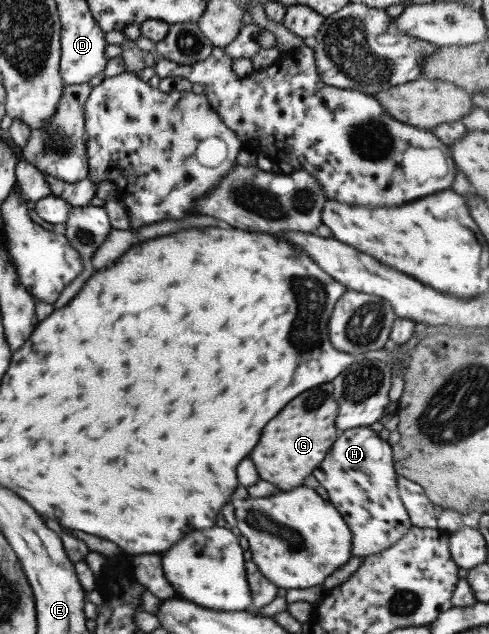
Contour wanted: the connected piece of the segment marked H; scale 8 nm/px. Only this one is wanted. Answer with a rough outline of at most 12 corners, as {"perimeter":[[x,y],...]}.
{"perimeter":[[367,427],[339,432],[310,474],[377,555],[412,527],[391,448]]}

